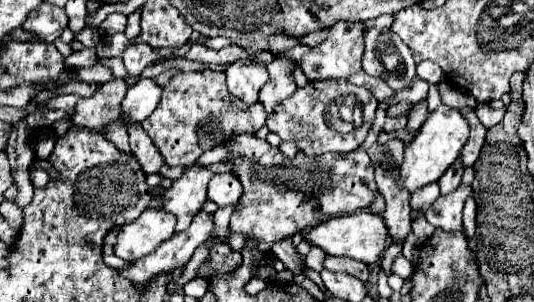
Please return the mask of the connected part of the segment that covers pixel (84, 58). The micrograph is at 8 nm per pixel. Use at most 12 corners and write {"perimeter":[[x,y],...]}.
{"perimeter":[[83,48],[65,58],[67,67],[92,67],[94,48]]}

